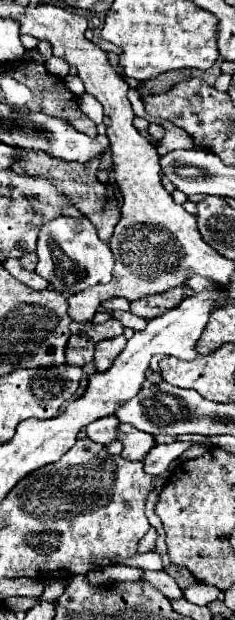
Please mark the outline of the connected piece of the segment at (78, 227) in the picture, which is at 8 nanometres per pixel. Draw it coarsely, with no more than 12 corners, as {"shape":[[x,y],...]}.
{"shape":[[88,218],[38,238],[36,274],[78,294],[112,280],[114,256]]}

